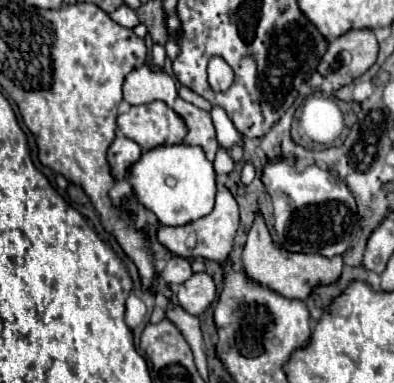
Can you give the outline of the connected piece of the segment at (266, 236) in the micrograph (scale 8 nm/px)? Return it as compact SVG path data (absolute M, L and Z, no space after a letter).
M261 216L255 218L249 236L247 236L247 244L243 248L243 256L241 256L241 264L243 264L243 272L249 280L285 296L285 298L307 298L309 292L313 290L315 284L319 282L333 282L339 278L341 268L343 268L343 256L333 256L333 258L325 258L319 254L301 254L301 252L289 252L283 246L279 246Z

